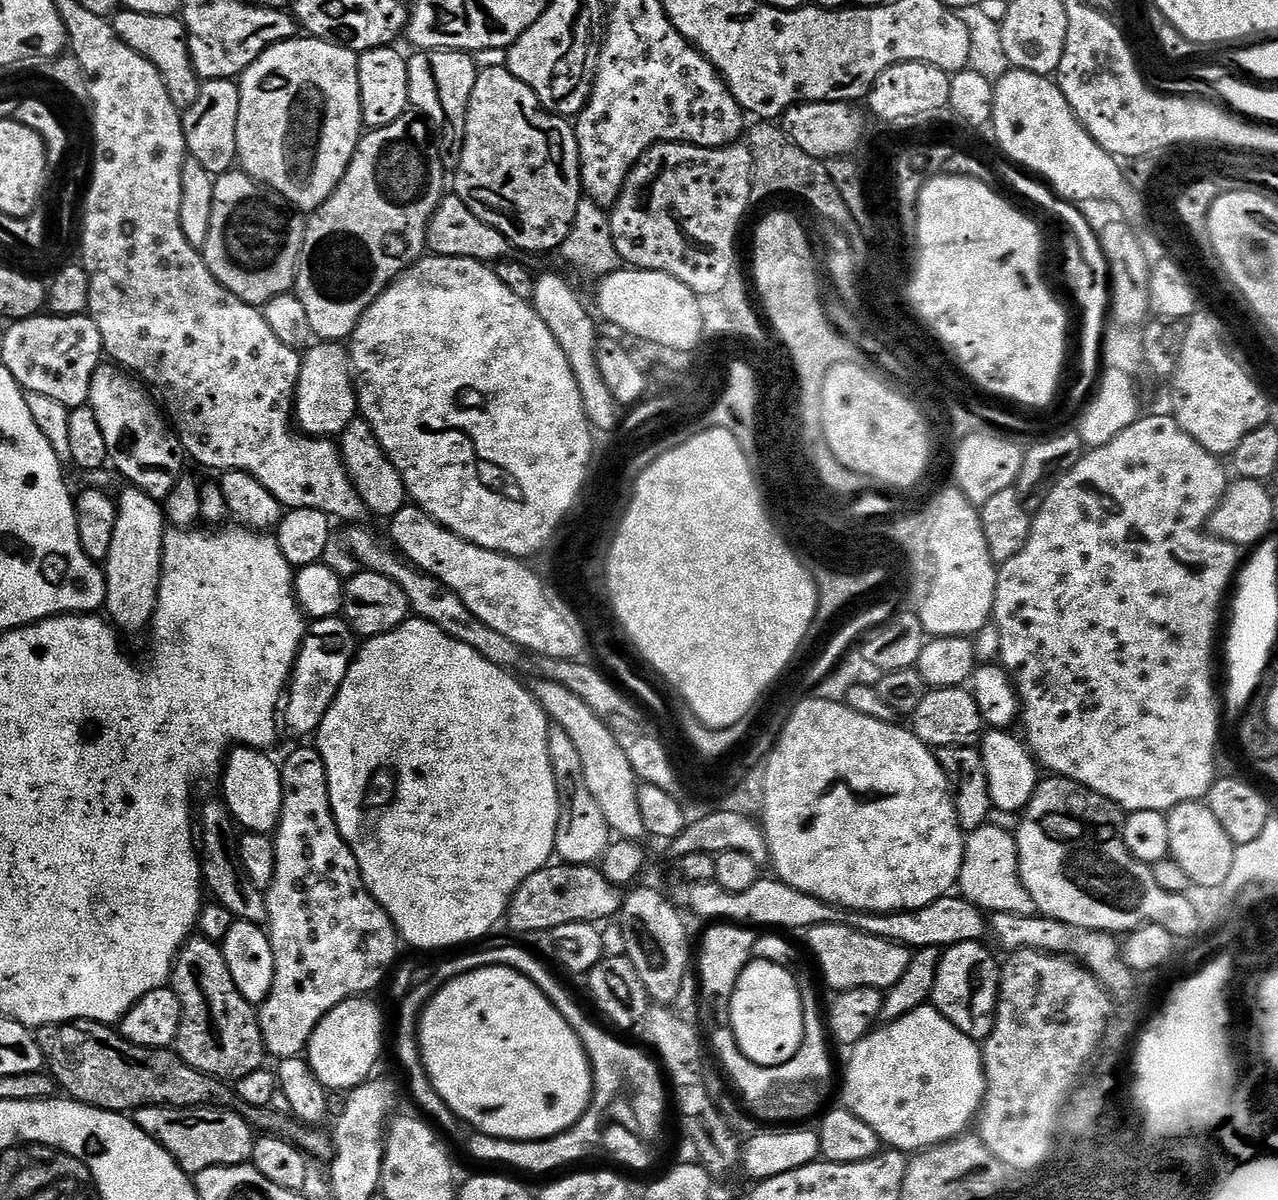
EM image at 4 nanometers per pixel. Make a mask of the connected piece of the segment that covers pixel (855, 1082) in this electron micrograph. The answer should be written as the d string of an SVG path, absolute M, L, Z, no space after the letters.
M924 1003L920 1008L912 1010L897 1020L881 1023L867 1036L863 1036L857 1044L851 1045L850 1052L852 1052L852 1057L849 1058L848 1069L844 1072L843 1107L853 1112L858 1118L862 1118L862 1122L866 1122L866 1126L870 1126L870 1130L874 1130L874 1134L878 1134L878 1138L889 1149L905 1154L915 1154L924 1151L925 1148L932 1148L936 1144L945 1144L948 1140L954 1140L957 1136L965 1135L971 1129L968 1128L971 1124L973 1127L974 1121L979 1117L980 1110L984 1106L984 1095L988 1089L988 1083L984 1073L981 1045L971 1040L966 1034L962 1034L962 1030L958 1030L958 1026L954 1026L954 1022L945 1018L931 1003Z

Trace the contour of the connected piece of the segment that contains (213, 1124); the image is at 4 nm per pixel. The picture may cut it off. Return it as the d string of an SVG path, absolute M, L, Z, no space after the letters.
M209 1106L206 1108L139 1108L134 1113L134 1119L136 1125L147 1136L154 1138L154 1142L161 1144L179 1162L181 1170L189 1174L195 1174L207 1168L247 1164L251 1161L254 1129L240 1115L239 1111L229 1110L219 1106Z

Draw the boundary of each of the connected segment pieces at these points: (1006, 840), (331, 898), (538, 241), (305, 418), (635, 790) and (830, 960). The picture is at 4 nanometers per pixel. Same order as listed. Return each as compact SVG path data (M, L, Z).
M995 822L983 824L978 830L967 833L958 892L988 914L1005 912L1019 916L1037 915L1034 898L1030 898L1030 890L1026 890L1020 877L1020 859L1015 835L999 828Z
M315 747L296 748L280 769L282 814L274 833L276 865L268 897L268 941L274 950L274 982L270 994L259 1005L260 1029L269 1057L298 1056L305 1051L318 1022L342 1002L372 994L397 963L396 951L402 941L396 923L370 894L358 866L358 858L342 838L330 806L326 766Z
M507 67L485 68L477 75L474 90L470 94L470 106L466 114L466 130L458 159L460 159L460 165L456 168L455 196L462 198L462 202L466 202L466 206L470 206L472 213L478 218L482 218L482 222L494 226L494 230L501 232L513 249L521 248L524 252L552 252L555 248L556 251L563 249L566 238L570 234L570 226L574 222L574 214L582 199L580 147L576 141L576 130L565 117L555 116L553 112L547 112L540 105L540 99L534 94L534 90L530 90L530 86L526 86L526 82L514 78L514 74L508 71Z
M316 342L303 353L300 362L300 377L296 383L294 401L294 424L305 436L313 438L336 438L346 430L351 420L357 419L356 385L352 374L349 353L340 342Z
M541 679L535 683L531 685L530 691L540 703L540 709L548 715L551 723L562 726L562 730L566 730L566 734L570 734L570 739L574 741L574 747L582 757L582 774L586 774L586 786L590 794L594 794L594 802L598 802L609 829L621 840L643 841L646 833L642 810L638 810L641 781L636 779L634 766L630 766L622 746L618 746L613 725L605 717L594 714L594 710L590 710L590 706L586 706L578 694L566 690L566 686Z
M823 924L807 929L808 948L820 963L826 983L836 992L855 988L887 990L895 986L910 966L913 953L895 940L874 938L844 924Z

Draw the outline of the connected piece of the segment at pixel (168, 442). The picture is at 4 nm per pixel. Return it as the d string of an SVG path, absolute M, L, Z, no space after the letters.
M112 362L101 363L91 379L88 406L94 410L102 436L106 440L109 461L133 487L138 487L156 500L164 501L183 473L186 453L176 430L169 424L161 407L154 404L145 385Z

